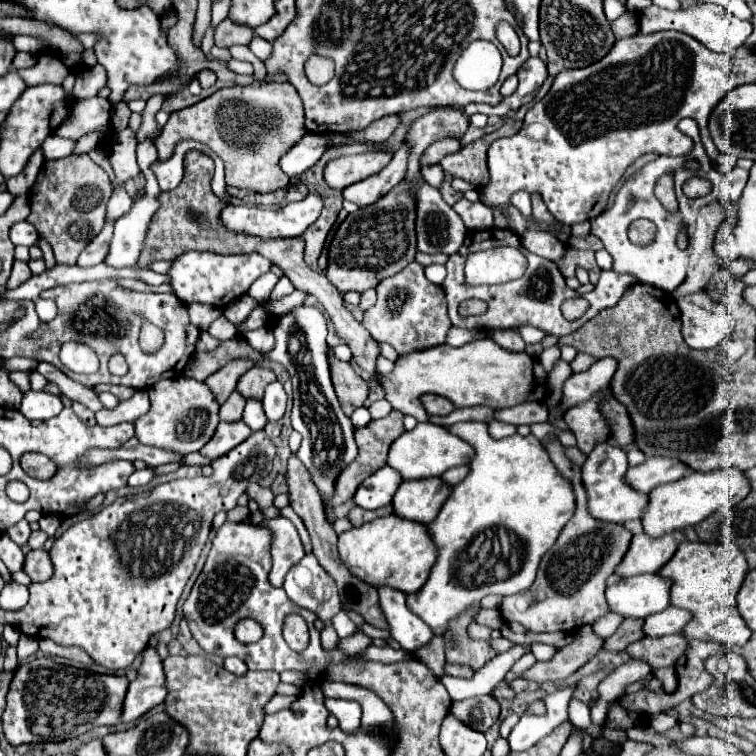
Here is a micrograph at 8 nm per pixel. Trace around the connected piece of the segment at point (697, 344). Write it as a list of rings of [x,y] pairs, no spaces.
[[[702,292],[680,298],[678,308],[682,312],[684,340],[692,342],[692,348],[716,348],[734,330],[724,306]]]

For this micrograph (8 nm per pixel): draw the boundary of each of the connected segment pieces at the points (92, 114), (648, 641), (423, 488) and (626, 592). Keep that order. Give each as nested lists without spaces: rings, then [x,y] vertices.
[[[100,96],[76,100],[70,108],[70,120],[60,126],[62,138],[82,138],[92,130],[104,130],[110,124],[110,108],[112,104]]]
[[[670,634],[670,636],[660,636],[660,638],[642,638],[626,648],[628,656],[634,660],[642,660],[652,668],[652,674],[658,668],[668,668],[674,666],[678,656],[686,650],[686,638],[684,634]]]
[[[414,480],[414,484],[400,484],[392,506],[394,516],[402,520],[414,520],[420,524],[430,524],[436,520],[450,488],[442,480]]]
[[[656,574],[622,578],[618,584],[606,588],[606,602],[622,618],[646,618],[668,608],[670,580]]]

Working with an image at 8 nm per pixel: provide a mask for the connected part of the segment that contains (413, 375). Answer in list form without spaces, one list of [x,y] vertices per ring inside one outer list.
[[[482,338],[460,348],[440,344],[426,350],[414,350],[398,356],[392,372],[376,374],[386,400],[394,410],[414,416],[418,422],[428,422],[428,412],[420,400],[422,394],[438,394],[448,398],[456,408],[486,404],[492,408],[510,408],[526,400],[544,400],[546,372],[526,352],[506,352],[494,340]]]

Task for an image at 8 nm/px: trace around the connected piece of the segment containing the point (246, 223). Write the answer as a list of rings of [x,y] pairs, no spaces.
[[[308,194],[302,202],[292,202],[280,208],[258,208],[258,206],[226,206],[220,212],[220,222],[226,230],[236,234],[248,234],[262,240],[278,240],[278,238],[298,238],[302,232],[320,216],[322,198],[316,194]]]

